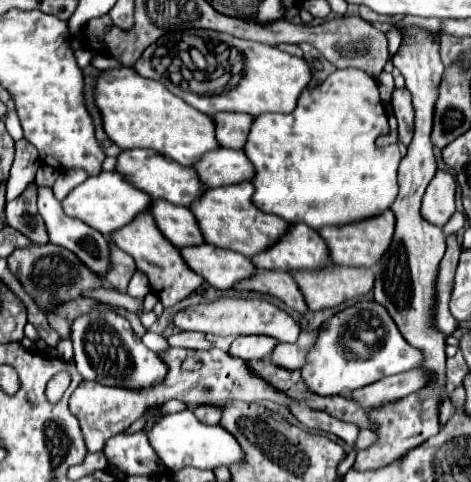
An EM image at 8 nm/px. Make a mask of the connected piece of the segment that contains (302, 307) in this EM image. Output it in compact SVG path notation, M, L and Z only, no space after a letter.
M257 272L253 278L241 280L235 284L235 290L239 292L259 292L259 294L271 294L285 302L289 308L297 310L299 314L309 312L307 302L303 294L299 292L299 286L295 284L295 278L287 272Z

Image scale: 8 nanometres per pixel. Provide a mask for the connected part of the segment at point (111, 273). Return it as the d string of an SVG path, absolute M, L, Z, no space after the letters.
M109 240L111 244L111 268L107 268L107 276L105 282L111 284L115 290L125 292L129 278L135 272L135 262L131 260L131 256L127 256L127 252L123 252L121 248L115 248L115 242Z

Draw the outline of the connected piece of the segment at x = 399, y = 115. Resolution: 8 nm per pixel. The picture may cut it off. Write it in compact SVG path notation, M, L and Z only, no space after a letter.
M395 88L391 96L391 104L393 104L395 118L399 122L399 140L407 146L411 142L413 122L415 122L415 110L413 110L411 94L407 92L407 88Z

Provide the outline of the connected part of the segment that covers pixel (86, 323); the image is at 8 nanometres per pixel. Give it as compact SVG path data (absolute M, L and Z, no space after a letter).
M95 308L95 312L79 316L71 324L69 338L75 348L75 366L83 380L119 388L151 388L151 384L159 384L159 380L167 376L167 364L163 364L163 360L135 336L131 324L115 312L99 312L99 308Z

